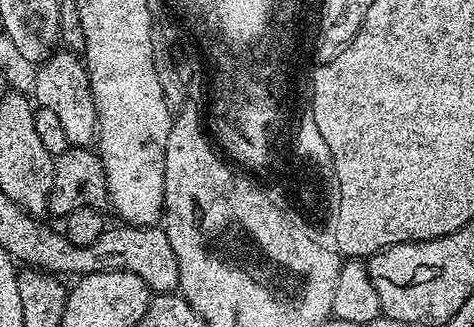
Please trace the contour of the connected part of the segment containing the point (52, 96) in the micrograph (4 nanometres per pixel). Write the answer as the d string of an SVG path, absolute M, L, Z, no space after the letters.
M57 50L36 69L36 72L37 81L33 84L34 93L32 92L36 103L42 108L52 110L59 117L72 147L90 147L97 139L97 111L89 85L89 70L85 67L84 59L78 53Z

